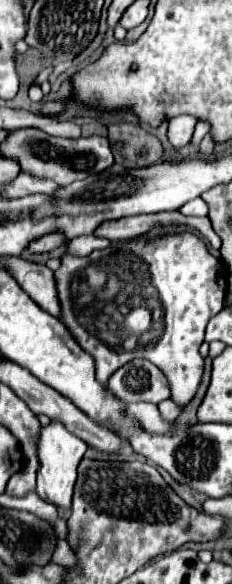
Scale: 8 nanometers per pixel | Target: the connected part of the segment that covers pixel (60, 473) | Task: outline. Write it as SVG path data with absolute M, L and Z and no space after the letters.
M54 419L46 427L42 427L38 433L38 439L36 439L36 453L38 453L38 461L40 461L36 493L42 499L46 499L48 503L70 509L74 483L76 483L76 469L78 469L86 449L88 449L88 445L82 439L78 439L76 435L72 435L60 421Z

